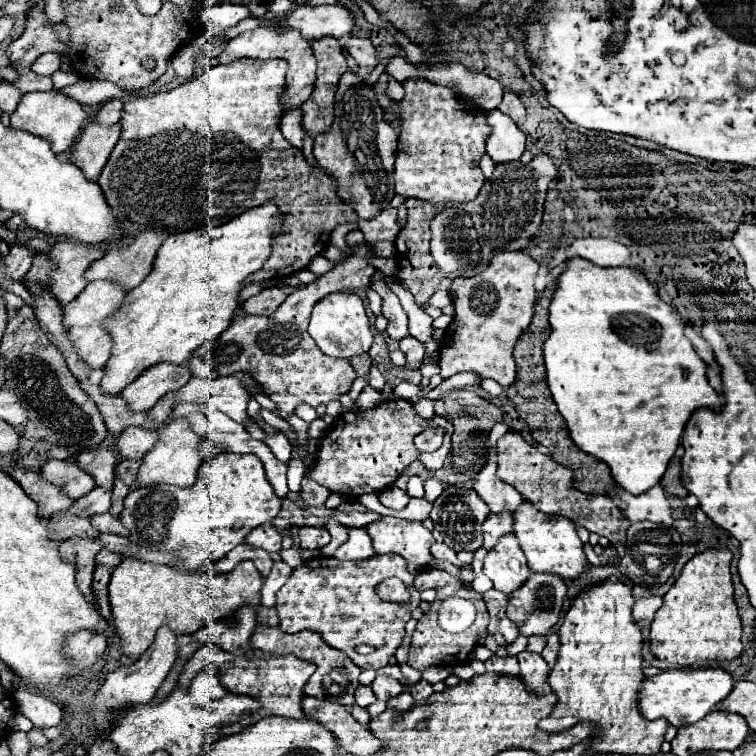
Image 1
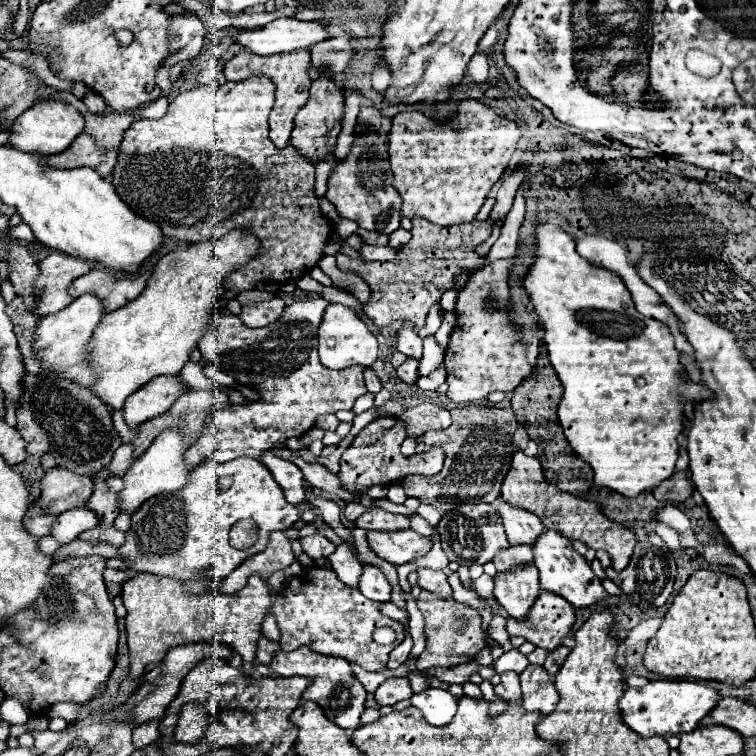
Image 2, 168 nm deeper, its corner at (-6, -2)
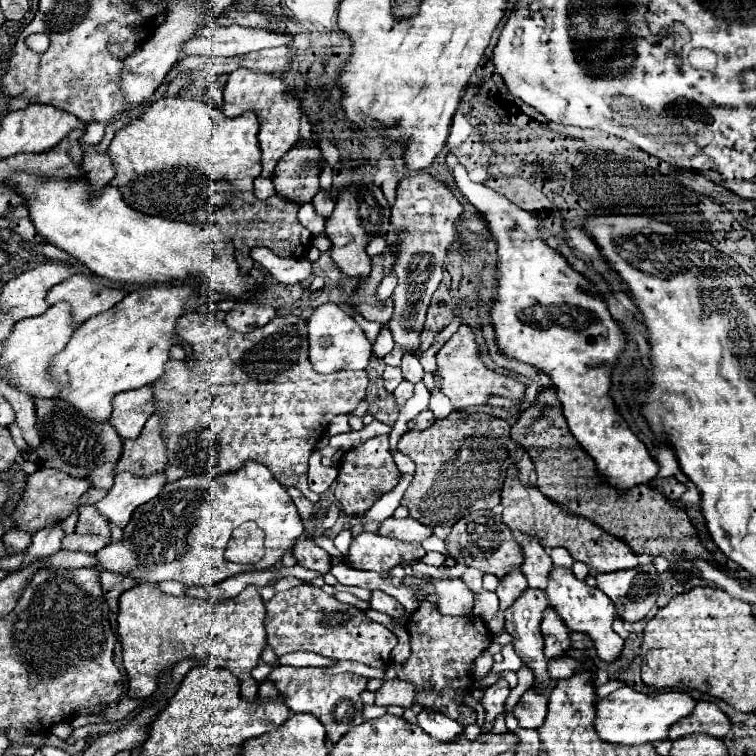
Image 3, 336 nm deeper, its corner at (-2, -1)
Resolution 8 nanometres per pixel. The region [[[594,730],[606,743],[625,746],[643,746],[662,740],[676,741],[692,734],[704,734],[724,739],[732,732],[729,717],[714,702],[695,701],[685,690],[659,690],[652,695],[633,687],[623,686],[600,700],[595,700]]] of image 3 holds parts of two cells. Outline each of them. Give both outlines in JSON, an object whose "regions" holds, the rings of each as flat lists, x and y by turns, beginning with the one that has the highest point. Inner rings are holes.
{"regions":[[[623,686,610,695,600,700,595,700,596,720,594,720,594,730,599,739,606,743,614,743,625,746,643,746,643,744,655,744,662,740,667,740,668,730,680,722,680,719,687,718,696,708,695,701,688,691,685,690,659,690,652,695,641,693,633,687]],[[699,701,692,714,680,719,679,723,668,730,667,740,676,741,692,734,704,734,715,739,724,739,732,732,729,717,714,702]]]}

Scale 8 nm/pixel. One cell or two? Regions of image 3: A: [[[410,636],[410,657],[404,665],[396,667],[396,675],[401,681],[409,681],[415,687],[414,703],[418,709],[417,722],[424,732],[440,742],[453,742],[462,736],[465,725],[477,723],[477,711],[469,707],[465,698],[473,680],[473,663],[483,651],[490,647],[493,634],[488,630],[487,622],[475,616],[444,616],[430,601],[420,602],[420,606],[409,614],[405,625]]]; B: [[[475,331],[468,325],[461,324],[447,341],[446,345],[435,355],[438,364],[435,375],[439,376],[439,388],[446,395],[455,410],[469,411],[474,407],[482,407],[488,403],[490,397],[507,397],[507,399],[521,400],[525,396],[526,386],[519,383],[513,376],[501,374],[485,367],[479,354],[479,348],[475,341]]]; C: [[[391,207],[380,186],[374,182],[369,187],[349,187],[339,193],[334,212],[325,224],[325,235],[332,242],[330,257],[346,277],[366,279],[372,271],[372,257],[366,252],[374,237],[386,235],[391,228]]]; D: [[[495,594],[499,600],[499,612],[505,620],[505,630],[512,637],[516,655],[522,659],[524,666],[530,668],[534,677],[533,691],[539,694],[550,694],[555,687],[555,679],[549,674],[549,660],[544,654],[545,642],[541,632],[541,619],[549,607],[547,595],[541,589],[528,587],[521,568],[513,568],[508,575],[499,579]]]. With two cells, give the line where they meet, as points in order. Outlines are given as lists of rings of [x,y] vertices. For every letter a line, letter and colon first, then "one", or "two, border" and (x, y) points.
A: two, border (418, 709), (421, 707), (434, 708), (464, 725)
B: one
C: one
D: two, border (528, 587), (515, 601), (501, 613)

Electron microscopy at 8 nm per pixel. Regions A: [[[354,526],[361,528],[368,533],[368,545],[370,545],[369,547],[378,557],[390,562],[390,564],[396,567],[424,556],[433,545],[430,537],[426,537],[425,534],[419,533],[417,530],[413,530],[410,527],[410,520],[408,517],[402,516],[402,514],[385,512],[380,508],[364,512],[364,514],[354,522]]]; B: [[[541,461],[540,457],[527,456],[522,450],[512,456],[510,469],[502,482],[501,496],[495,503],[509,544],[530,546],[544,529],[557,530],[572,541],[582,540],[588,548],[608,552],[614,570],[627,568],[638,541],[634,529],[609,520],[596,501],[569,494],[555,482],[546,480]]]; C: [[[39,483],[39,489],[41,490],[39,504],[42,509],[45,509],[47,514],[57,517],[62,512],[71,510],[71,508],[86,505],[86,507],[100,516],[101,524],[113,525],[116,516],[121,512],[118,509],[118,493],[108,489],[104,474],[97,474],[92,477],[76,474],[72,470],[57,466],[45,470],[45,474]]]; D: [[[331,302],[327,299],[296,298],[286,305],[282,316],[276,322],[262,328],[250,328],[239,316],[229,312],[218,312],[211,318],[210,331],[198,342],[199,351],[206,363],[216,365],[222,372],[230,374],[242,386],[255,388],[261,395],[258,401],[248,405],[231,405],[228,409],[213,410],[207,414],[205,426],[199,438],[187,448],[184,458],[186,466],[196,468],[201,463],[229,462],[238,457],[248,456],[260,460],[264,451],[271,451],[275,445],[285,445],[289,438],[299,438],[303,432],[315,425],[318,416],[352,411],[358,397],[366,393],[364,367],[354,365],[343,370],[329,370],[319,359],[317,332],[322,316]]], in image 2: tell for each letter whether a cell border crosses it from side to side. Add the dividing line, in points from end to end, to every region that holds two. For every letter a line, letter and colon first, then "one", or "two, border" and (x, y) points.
A: two, border (409, 527), (401, 530), (369, 530), (367, 532)
B: two, border (500, 497), (514, 506), (523, 507), (531, 511), (545, 528)
C: two, border (93, 477), (93, 491), (85, 504)
D: one

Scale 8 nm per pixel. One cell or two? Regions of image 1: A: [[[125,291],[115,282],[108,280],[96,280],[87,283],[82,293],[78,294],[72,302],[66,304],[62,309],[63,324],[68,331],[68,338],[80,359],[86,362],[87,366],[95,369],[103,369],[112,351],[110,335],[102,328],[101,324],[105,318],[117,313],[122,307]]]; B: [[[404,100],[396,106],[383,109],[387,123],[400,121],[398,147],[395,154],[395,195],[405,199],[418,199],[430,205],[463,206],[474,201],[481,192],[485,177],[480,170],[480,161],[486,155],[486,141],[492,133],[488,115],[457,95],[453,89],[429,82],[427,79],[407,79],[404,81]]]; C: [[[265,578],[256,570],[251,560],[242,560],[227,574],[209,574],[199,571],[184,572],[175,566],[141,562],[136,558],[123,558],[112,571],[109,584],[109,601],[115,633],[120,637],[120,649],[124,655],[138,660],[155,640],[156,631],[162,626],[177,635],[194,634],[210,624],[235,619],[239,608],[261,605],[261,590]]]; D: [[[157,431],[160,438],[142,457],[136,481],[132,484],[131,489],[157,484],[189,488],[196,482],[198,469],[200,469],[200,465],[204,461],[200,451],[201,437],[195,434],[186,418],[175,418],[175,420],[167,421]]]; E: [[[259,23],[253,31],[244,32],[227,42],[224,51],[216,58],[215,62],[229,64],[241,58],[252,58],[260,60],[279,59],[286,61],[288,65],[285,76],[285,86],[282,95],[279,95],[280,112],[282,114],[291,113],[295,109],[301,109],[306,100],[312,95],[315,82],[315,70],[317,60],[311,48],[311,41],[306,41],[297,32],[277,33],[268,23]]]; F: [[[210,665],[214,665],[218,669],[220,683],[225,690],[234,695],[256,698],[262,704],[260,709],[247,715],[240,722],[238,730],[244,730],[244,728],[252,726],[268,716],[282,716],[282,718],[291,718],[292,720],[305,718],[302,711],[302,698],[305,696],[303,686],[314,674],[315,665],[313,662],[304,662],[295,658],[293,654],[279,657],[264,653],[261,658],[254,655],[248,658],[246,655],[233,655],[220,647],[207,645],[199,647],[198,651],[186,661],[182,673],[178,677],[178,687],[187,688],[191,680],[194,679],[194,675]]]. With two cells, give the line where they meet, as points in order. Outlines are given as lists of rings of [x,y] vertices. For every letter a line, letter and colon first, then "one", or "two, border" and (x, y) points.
A: one
B: one
C: one
D: one
E: one
F: one

